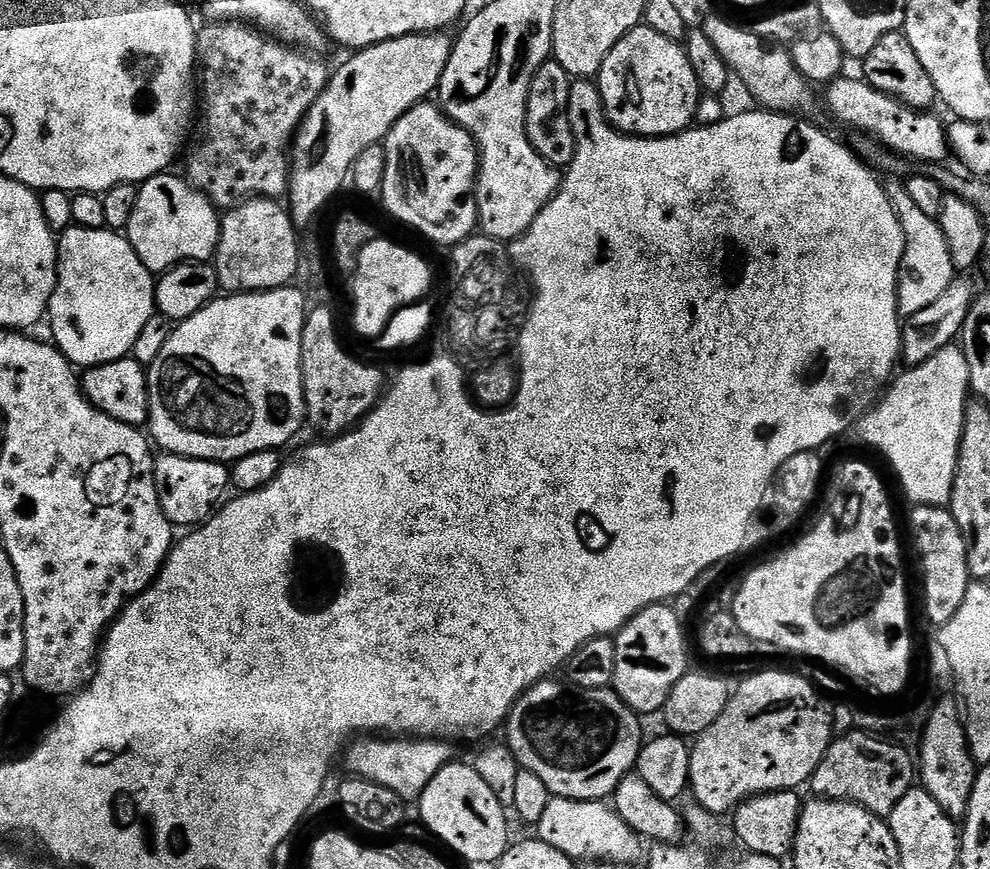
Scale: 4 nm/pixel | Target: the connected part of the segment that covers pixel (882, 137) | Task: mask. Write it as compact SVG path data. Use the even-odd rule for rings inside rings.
M863 78L833 80L827 85L826 92L828 108L838 123L845 124L848 128L857 128L858 131L873 136L878 143L885 144L890 151L897 152L900 156L909 156L912 160L944 162L944 159L949 159L950 145L945 121L931 116L931 111L906 106L890 94L882 94L882 90L870 86Z

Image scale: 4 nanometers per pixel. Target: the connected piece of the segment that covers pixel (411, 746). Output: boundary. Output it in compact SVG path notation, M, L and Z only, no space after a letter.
M356 738L347 745L342 760L348 763L353 777L361 780L373 780L398 794L405 802L419 801L420 795L430 786L430 782L453 759L447 743L439 738Z

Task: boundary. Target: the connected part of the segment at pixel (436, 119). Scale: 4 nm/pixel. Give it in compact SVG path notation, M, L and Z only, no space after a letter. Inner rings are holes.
M425 102L414 105L406 114L402 114L382 143L386 150L386 174L379 195L384 196L384 208L394 219L409 224L426 239L445 246L460 244L477 231L478 149L465 128L448 119L435 103Z

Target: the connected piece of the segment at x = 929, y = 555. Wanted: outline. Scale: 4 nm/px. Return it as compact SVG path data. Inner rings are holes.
M917 504L911 510L912 532L916 535L916 548L924 563L924 608L936 626L943 626L958 614L958 606L962 606L962 598L966 598L970 583L968 543L947 507Z

